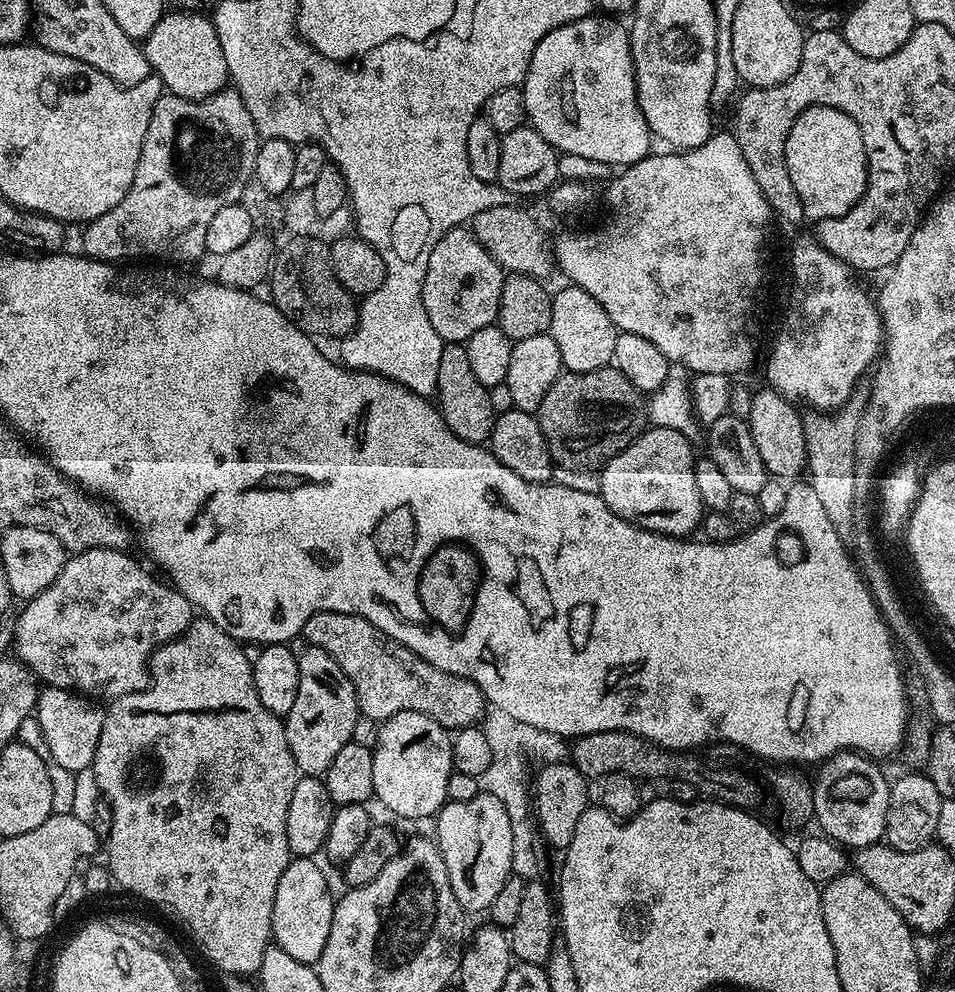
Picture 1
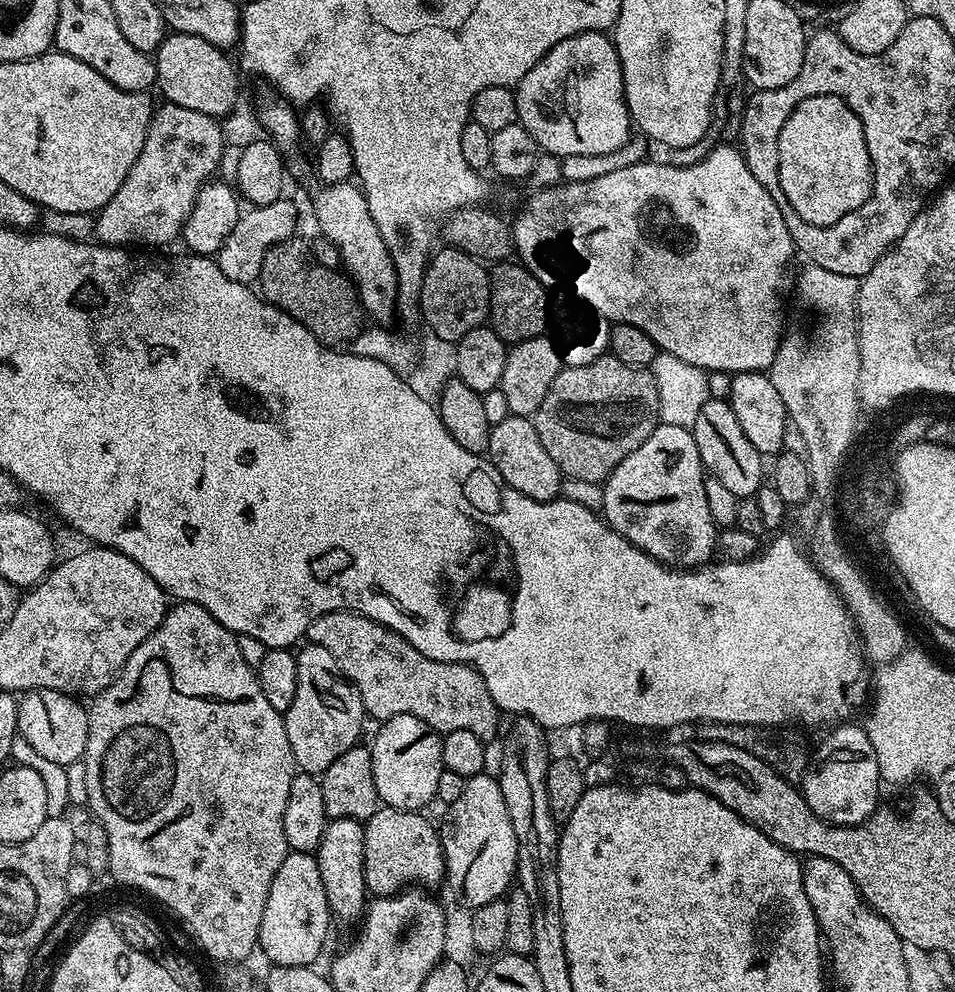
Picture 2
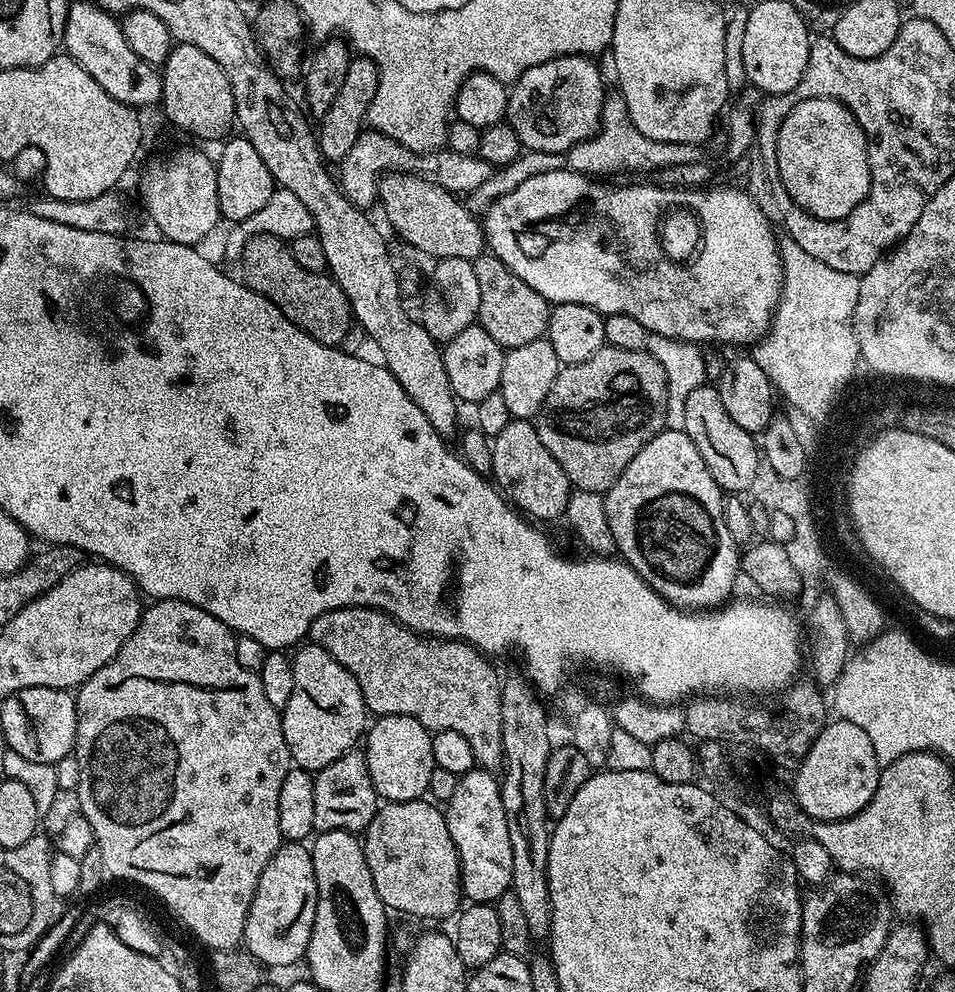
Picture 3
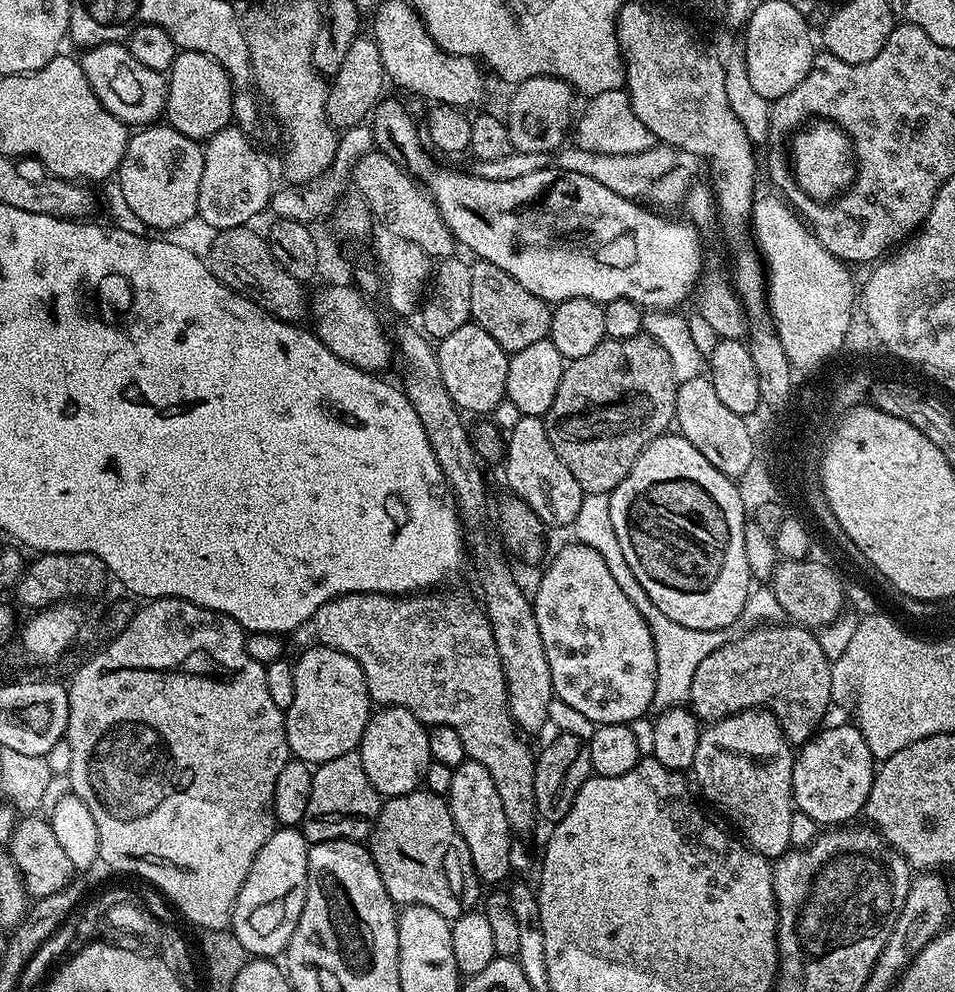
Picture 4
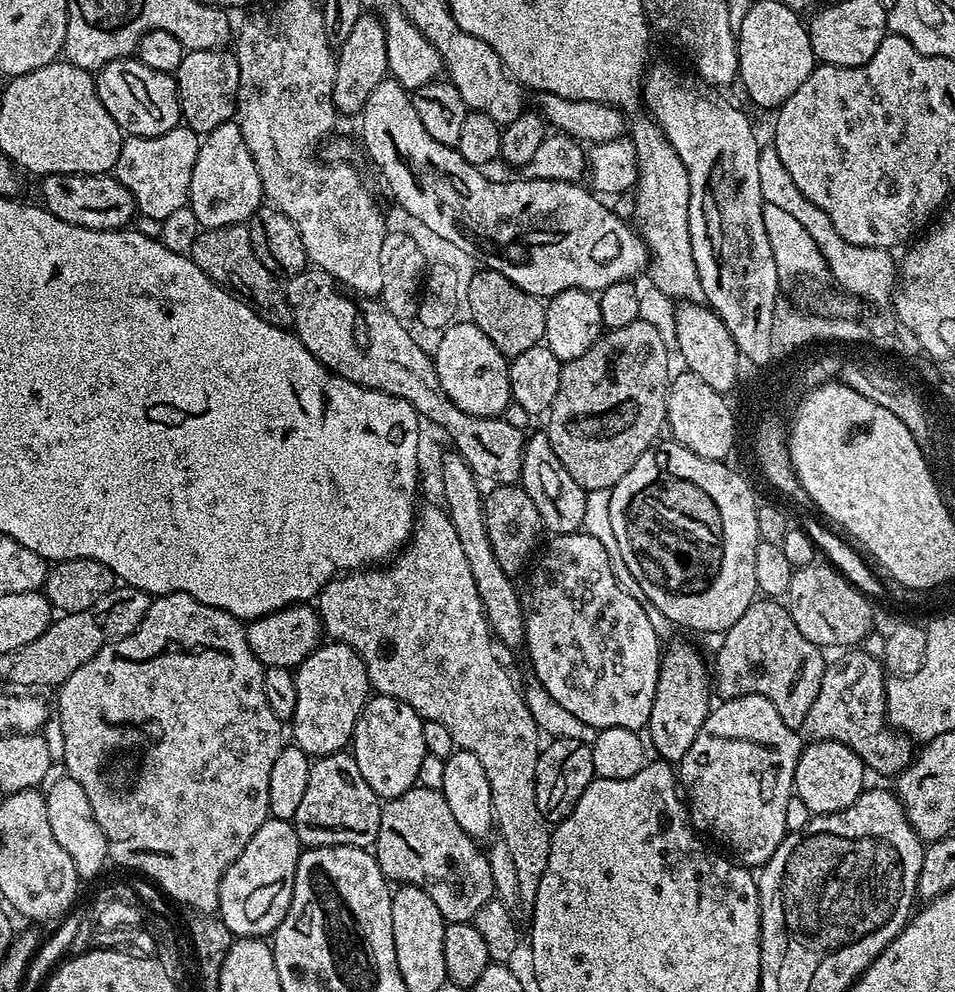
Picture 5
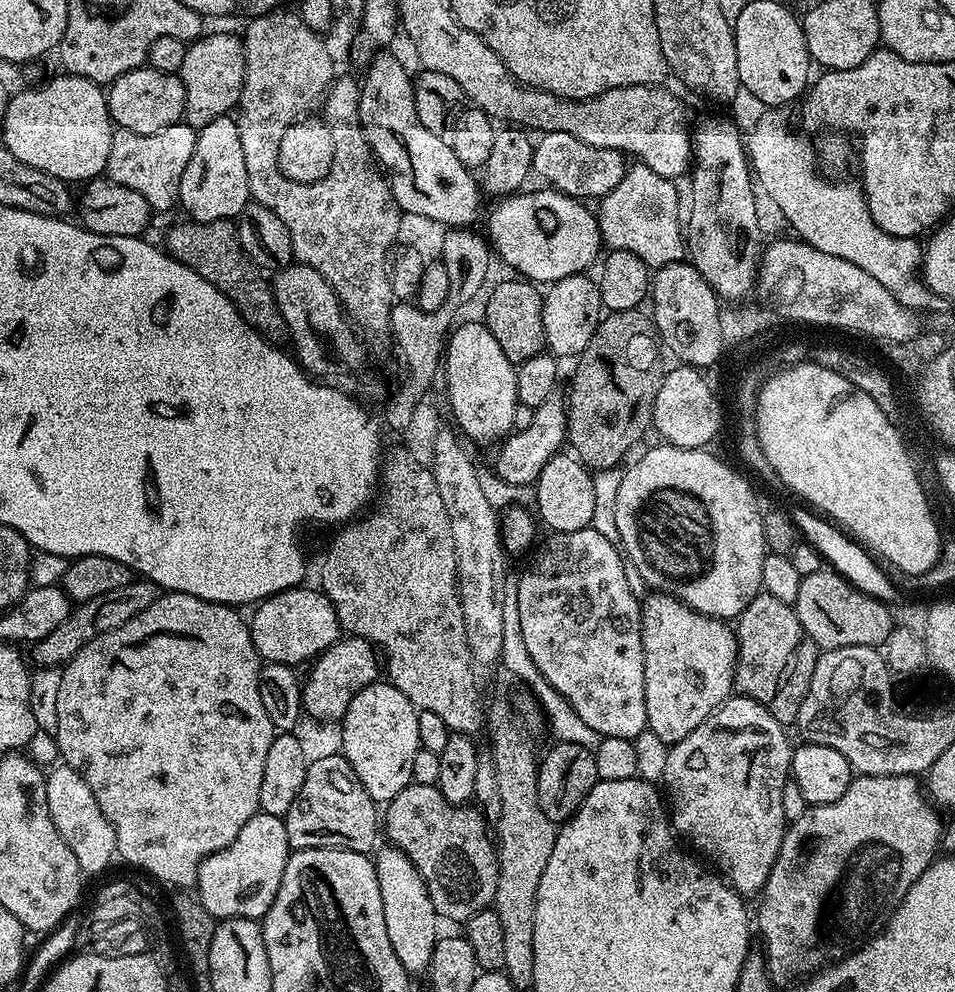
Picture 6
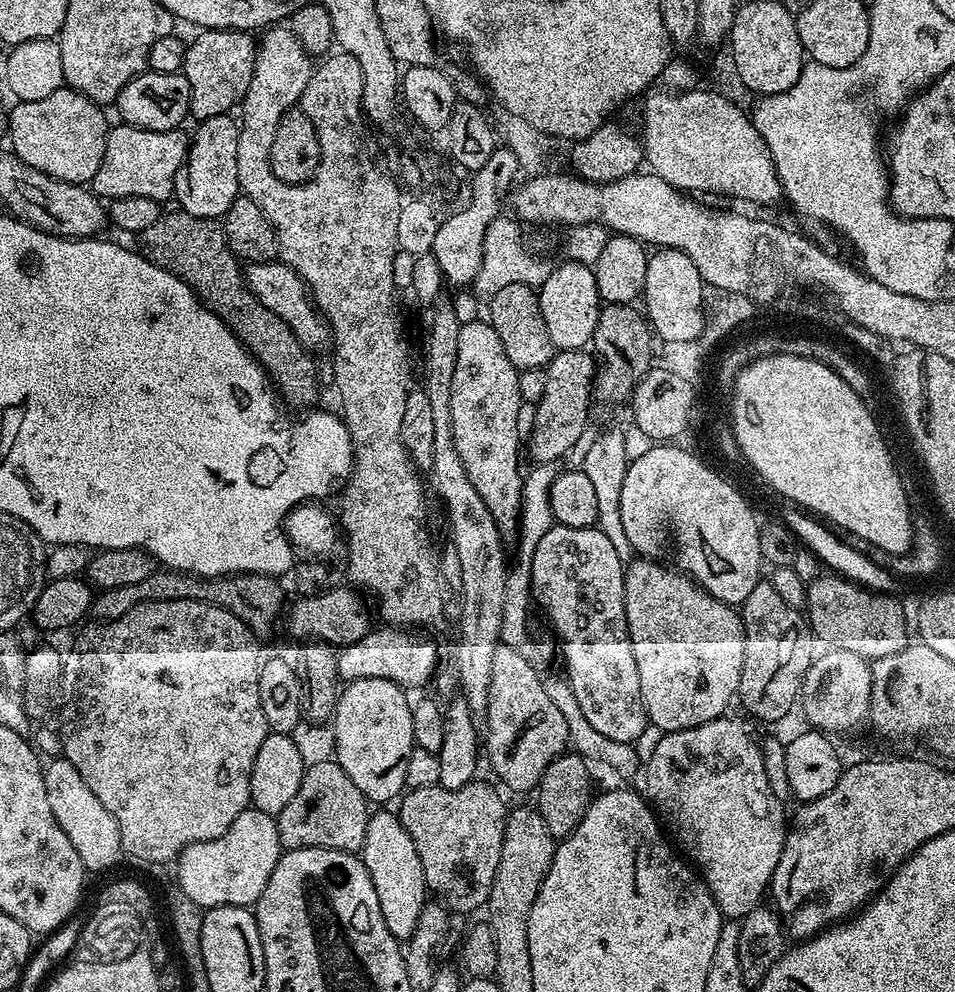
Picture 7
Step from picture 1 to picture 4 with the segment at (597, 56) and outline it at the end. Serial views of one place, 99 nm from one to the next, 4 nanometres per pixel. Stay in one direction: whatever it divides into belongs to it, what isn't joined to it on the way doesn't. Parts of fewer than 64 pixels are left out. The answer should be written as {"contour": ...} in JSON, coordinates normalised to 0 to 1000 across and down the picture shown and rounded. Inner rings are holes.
{"contour":[[[564,77],[539,86],[537,93],[540,94],[532,105],[532,117],[530,116],[537,150],[541,153],[581,154],[592,144],[591,136],[596,136],[601,125],[601,90],[588,81],[579,81],[577,77]]]}

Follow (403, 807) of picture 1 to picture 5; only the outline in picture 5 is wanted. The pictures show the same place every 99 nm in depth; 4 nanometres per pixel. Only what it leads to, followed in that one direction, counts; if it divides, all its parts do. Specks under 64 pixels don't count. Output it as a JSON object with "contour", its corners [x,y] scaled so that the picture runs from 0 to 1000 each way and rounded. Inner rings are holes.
{"contour":[[[391,701],[382,710],[369,737],[366,757],[375,768],[379,784],[394,797],[395,802],[408,807],[425,796],[437,793],[442,764],[448,761],[442,748],[444,726],[434,715],[412,702]]]}

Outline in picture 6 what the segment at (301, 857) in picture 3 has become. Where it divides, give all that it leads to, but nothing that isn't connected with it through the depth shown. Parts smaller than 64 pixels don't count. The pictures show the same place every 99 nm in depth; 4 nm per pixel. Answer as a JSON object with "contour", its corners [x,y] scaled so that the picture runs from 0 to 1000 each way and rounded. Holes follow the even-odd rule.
{"contour":[[[271,818],[262,829],[258,829],[258,833],[253,833],[253,837],[249,837],[249,845],[245,845],[241,853],[228,857],[209,871],[203,892],[204,902],[227,928],[241,925],[271,928],[283,917],[291,893],[295,893],[295,881],[303,862],[296,826]]]}

